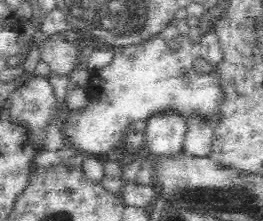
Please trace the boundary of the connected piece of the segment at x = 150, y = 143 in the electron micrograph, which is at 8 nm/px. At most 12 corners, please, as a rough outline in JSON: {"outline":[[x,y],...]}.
{"outline":[[179,114],[148,118],[145,144],[156,156],[182,152],[187,121]]}

